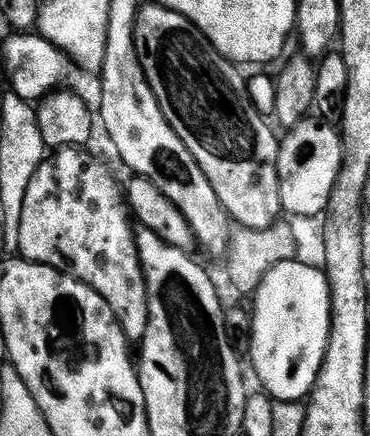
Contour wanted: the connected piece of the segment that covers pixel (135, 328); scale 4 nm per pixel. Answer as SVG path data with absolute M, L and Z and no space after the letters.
M83 149L56 150L50 157L44 158L37 168L25 193L18 254L31 263L56 267L101 293L101 297L109 301L113 313L119 318L128 340L142 341L149 325L146 279L139 260L136 232L131 227L132 220L125 206L125 195L121 183L119 187L118 181L111 176L110 169L85 152Z

